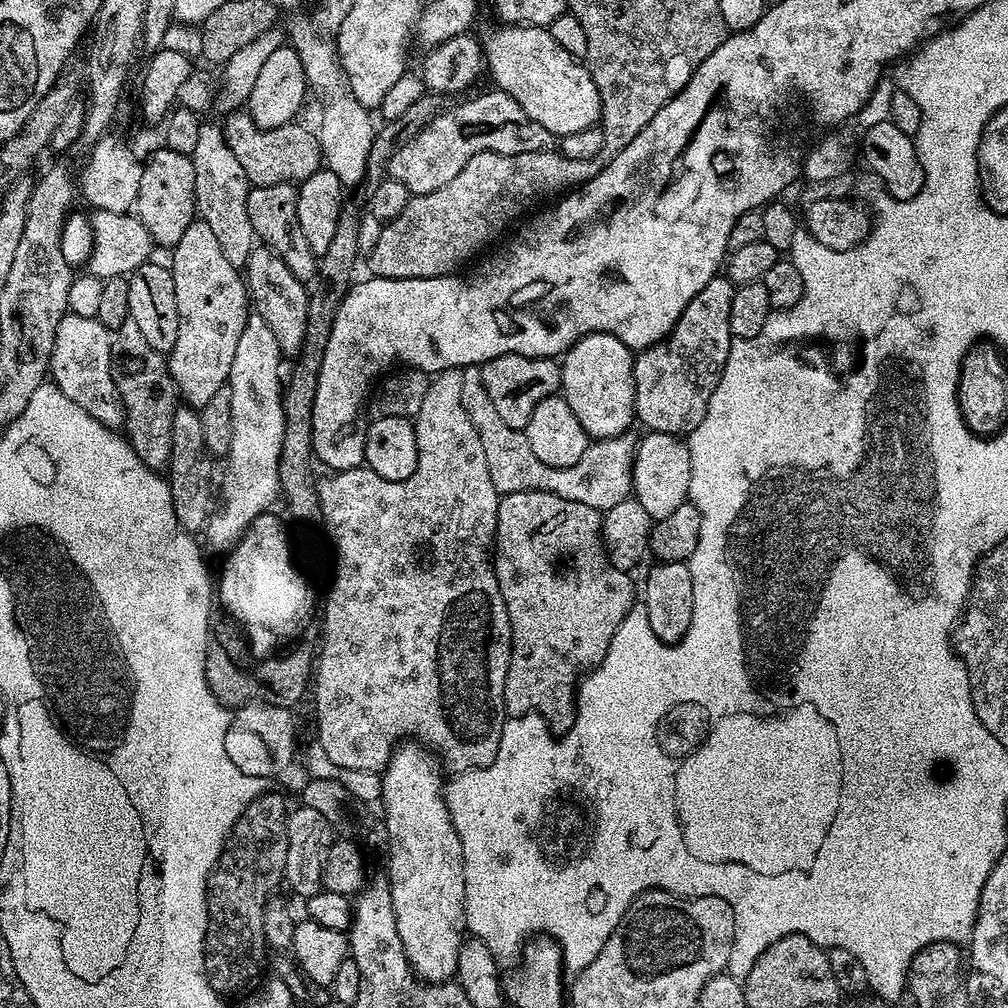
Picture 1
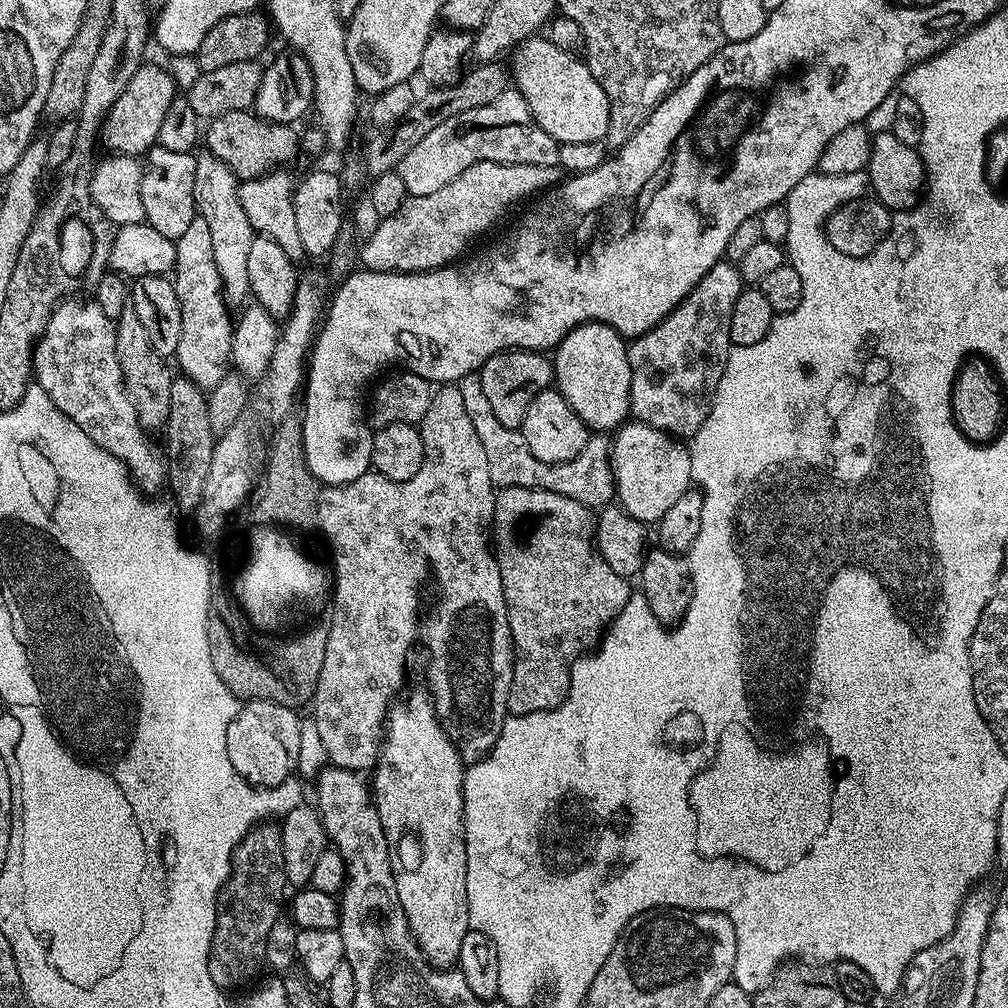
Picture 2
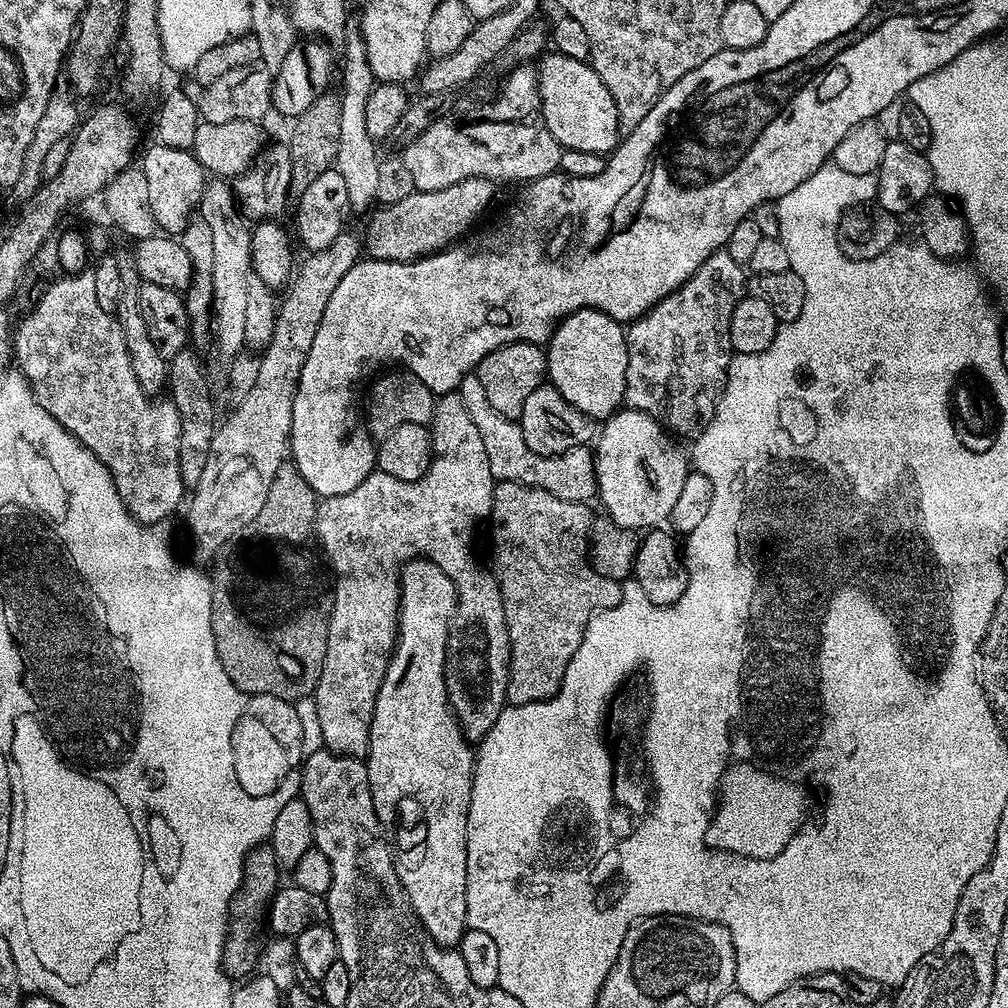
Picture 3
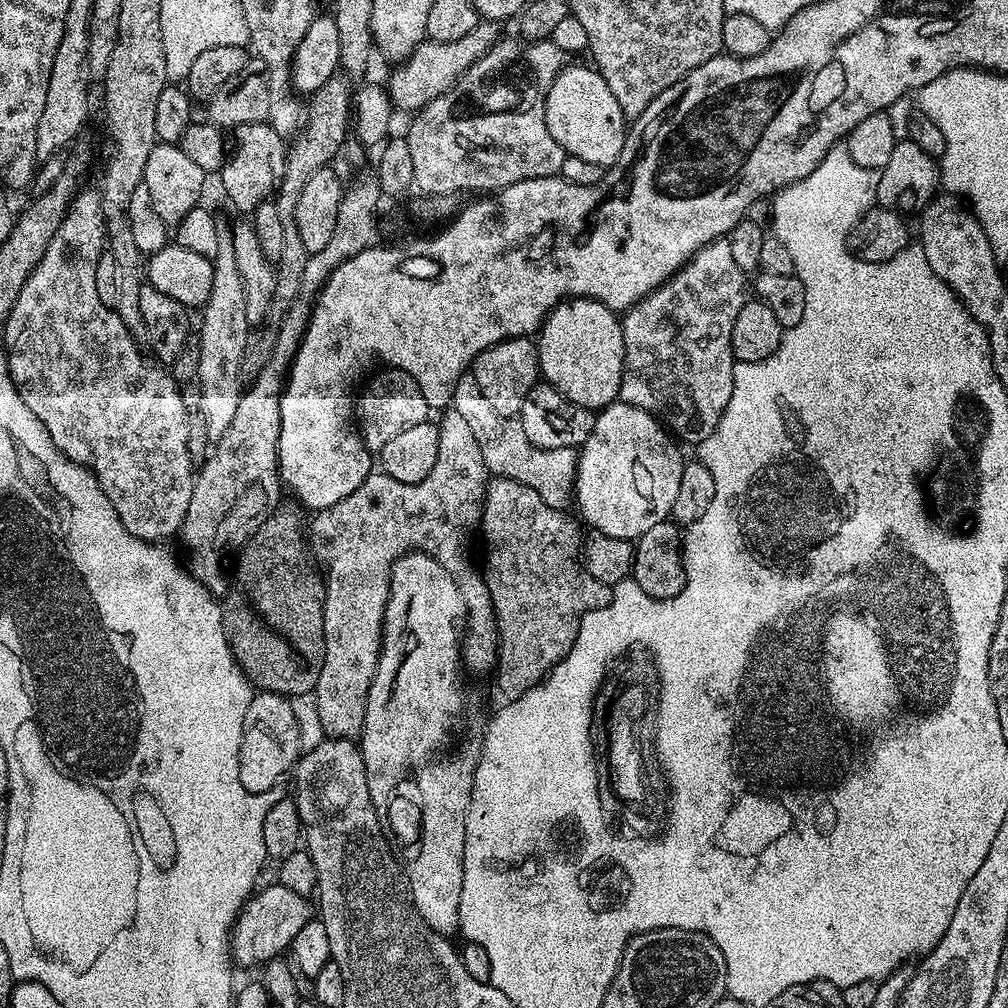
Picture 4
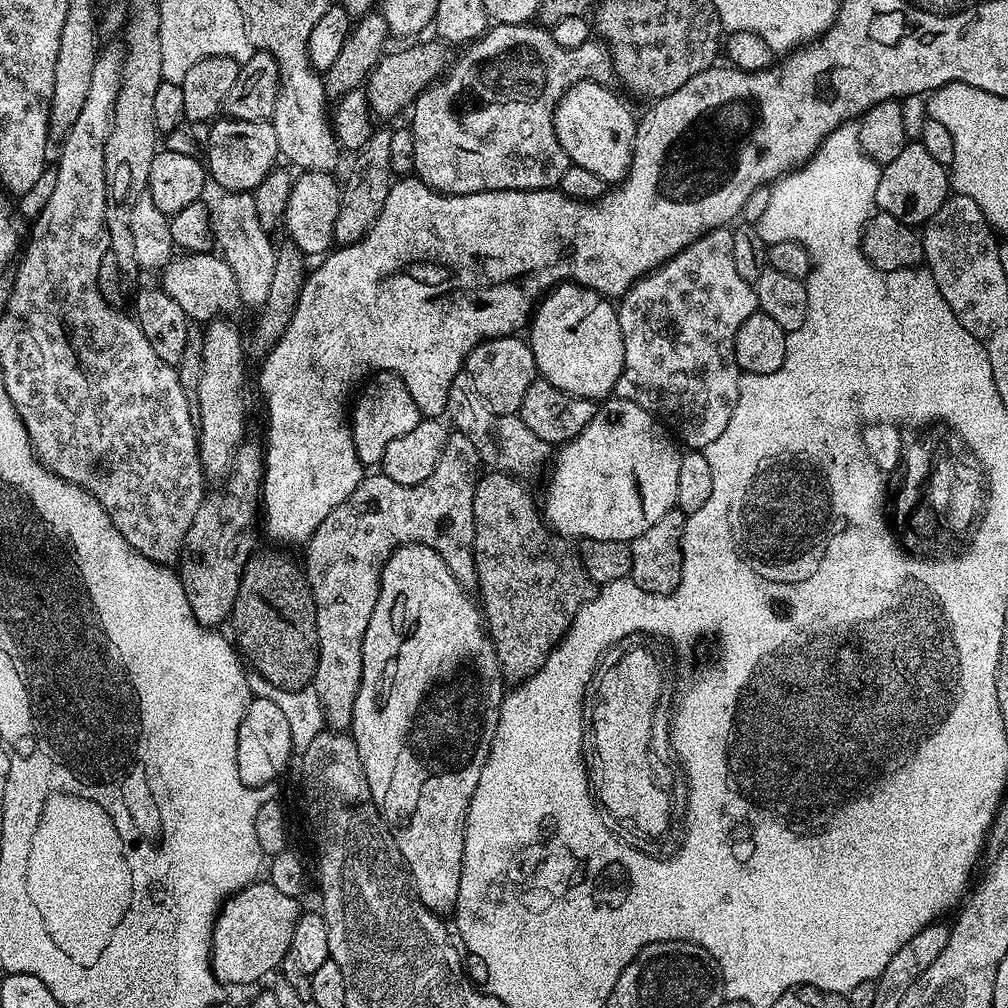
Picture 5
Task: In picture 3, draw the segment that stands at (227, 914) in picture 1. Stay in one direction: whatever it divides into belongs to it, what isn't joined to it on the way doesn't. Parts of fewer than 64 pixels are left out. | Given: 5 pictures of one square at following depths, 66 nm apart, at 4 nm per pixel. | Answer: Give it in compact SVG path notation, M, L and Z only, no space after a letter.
M255 847L244 859L244 880L228 906L228 935L224 938L224 953L220 963L229 978L247 977L253 971L251 968L257 967L262 947L260 924L262 928L268 906L272 903L272 897L276 895L278 885L281 883L280 875L282 875L282 869L276 863L276 856L271 847Z

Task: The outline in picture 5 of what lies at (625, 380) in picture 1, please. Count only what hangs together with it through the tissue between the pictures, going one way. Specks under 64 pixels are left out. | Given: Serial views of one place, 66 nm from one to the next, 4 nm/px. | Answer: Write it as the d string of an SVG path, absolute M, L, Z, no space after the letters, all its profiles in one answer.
M571 282L556 285L537 303L526 332L537 373L571 396L597 402L611 397L624 365L624 343L616 309L609 297L598 295L592 288Z

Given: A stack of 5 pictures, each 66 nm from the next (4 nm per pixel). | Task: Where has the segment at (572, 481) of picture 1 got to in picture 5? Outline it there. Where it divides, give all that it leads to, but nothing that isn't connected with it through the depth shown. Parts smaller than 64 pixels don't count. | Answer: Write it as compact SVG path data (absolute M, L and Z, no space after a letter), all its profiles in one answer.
M460 371L448 391L447 415L452 416L455 431L461 432L470 442L474 442L474 450L478 450L481 465L489 469L506 472L510 476L525 478L532 476L544 463L547 465L553 459L553 445L547 444L519 415L499 416L486 406L484 399L474 390L468 373Z

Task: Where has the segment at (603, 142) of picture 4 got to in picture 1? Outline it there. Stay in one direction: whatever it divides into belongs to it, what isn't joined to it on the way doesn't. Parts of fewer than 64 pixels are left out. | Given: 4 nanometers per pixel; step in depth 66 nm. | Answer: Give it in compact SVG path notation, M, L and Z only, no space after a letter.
M504 24L499 26L488 37L483 37L484 63L487 75L492 75L492 80L497 89L508 92L546 130L550 130L553 137L559 138L566 134L578 134L578 130L597 127L600 120L600 91L594 86L594 78L587 67L577 57L566 54L558 42L554 42L552 35L544 26L525 26L522 24Z

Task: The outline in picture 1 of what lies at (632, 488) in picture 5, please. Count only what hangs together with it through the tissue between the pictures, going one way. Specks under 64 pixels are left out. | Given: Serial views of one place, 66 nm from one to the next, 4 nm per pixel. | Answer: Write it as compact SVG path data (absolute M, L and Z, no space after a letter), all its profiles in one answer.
M648 432L639 437L636 460L632 463L634 498L652 516L653 521L674 514L678 506L689 503L690 450L679 436L665 432Z

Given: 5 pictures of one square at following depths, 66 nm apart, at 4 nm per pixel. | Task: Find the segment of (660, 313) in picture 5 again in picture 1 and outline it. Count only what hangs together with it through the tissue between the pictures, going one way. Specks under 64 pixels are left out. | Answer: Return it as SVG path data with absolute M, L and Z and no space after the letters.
M716 275L713 280L706 282L706 286L702 286L702 290L698 290L698 294L694 294L694 298L690 298L686 310L682 310L682 318L678 318L674 330L670 330L666 339L635 353L632 369L636 420L644 423L648 432L665 432L684 438L700 426L702 418L706 418L710 398L716 395L720 387L720 375L734 339L730 330L730 302L734 302L736 289L737 285L727 275Z

